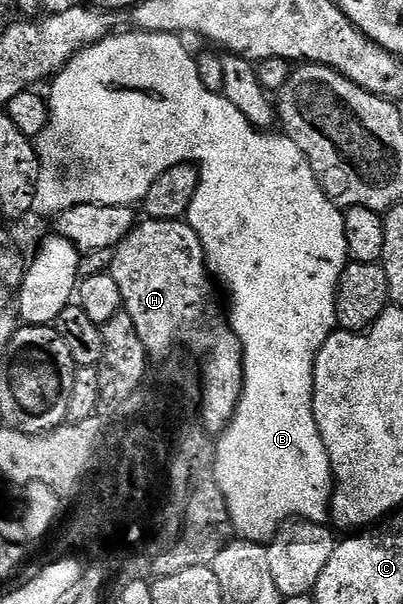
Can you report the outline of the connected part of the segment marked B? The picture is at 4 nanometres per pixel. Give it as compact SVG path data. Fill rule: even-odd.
M129 28L126 34L120 34L120 32L114 32L109 34L103 40L99 40L95 44L85 46L81 51L72 58L69 63L64 66L63 69L58 70L55 77L52 79L49 94L47 93L47 101L49 103L49 122L43 128L43 132L36 135L35 145L37 148L37 157L41 160L41 171L39 172L39 180L37 181L37 191L35 192L35 204L33 205L34 211L39 215L50 214L50 216L56 216L61 214L67 208L75 208L76 206L82 206L83 204L99 204L100 206L131 206L136 207L138 204L144 203L147 191L151 189L151 184L155 184L155 180L159 180L159 176L163 176L163 172L167 172L167 168L172 166L183 166L186 164L196 164L199 167L199 173L201 179L197 185L197 191L195 192L195 200L191 200L191 208L187 215L187 221L189 227L196 232L199 236L199 240L203 244L205 249L205 261L212 273L217 274L221 277L223 285L229 289L229 298L233 301L233 318L231 317L231 325L233 331L239 336L241 341L241 347L245 353L245 383L241 389L241 399L237 405L237 410L233 414L233 419L229 421L229 427L226 428L223 433L216 439L217 443L217 455L215 456L215 464L213 465L213 472L211 477L217 482L219 489L223 492L223 497L227 504L227 512L229 513L230 520L232 522L232 533L236 535L238 539L247 542L260 542L262 544L268 543L269 539L277 532L278 528L290 521L300 520L302 522L320 522L324 523L329 518L329 500L333 497L333 483L335 481L333 476L333 469L331 468L331 460L327 456L327 448L323 444L323 436L319 436L319 428L315 424L315 412L313 411L313 365L317 359L317 353L323 348L323 344L327 339L333 335L338 329L337 325L337 313L335 312L335 300L337 299L337 285L341 279L341 273L343 268L350 261L349 253L347 252L347 238L343 232L343 213L336 206L330 198L323 192L323 188L319 184L319 180L315 176L315 172L311 168L311 164L307 160L307 156L303 156L303 152L299 148L299 144L295 144L290 140L288 133L280 132L281 134L269 134L273 132L266 132L261 128L254 128L250 126L247 116L243 116L243 112L239 112L239 108L235 108L232 104L225 99L224 93L216 94L215 92L207 92L207 88L203 88L203 80L199 80L199 68L197 67L197 59L189 50L184 46L182 39L176 34L152 34L146 30L138 30L136 28Z

